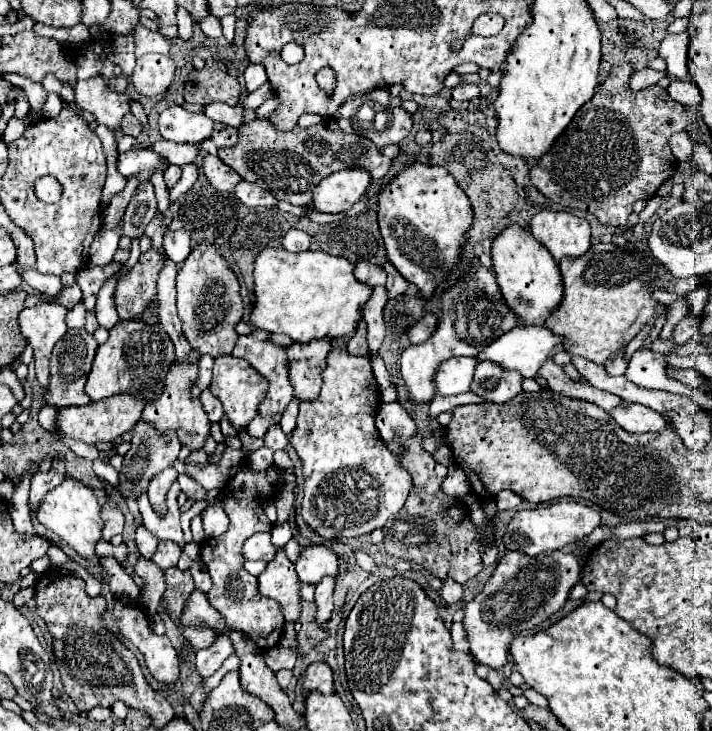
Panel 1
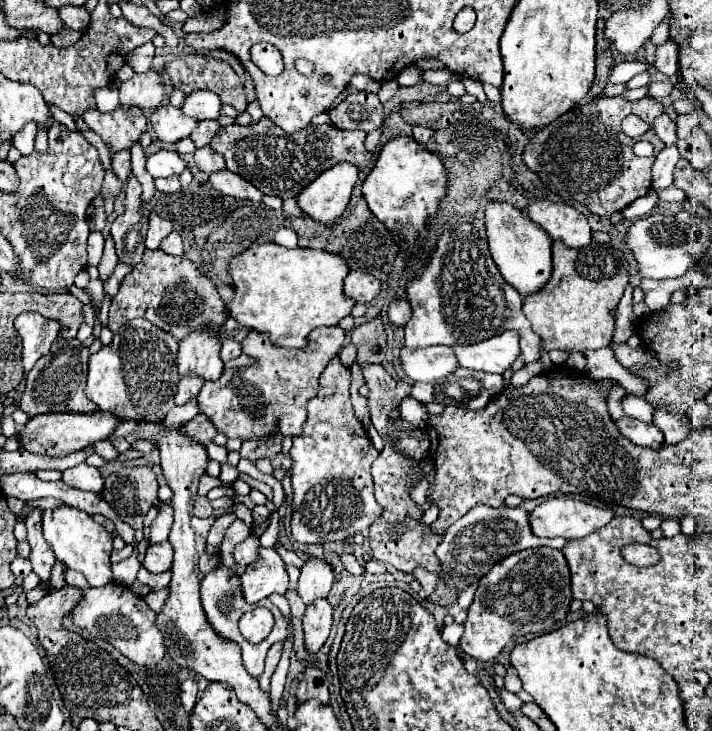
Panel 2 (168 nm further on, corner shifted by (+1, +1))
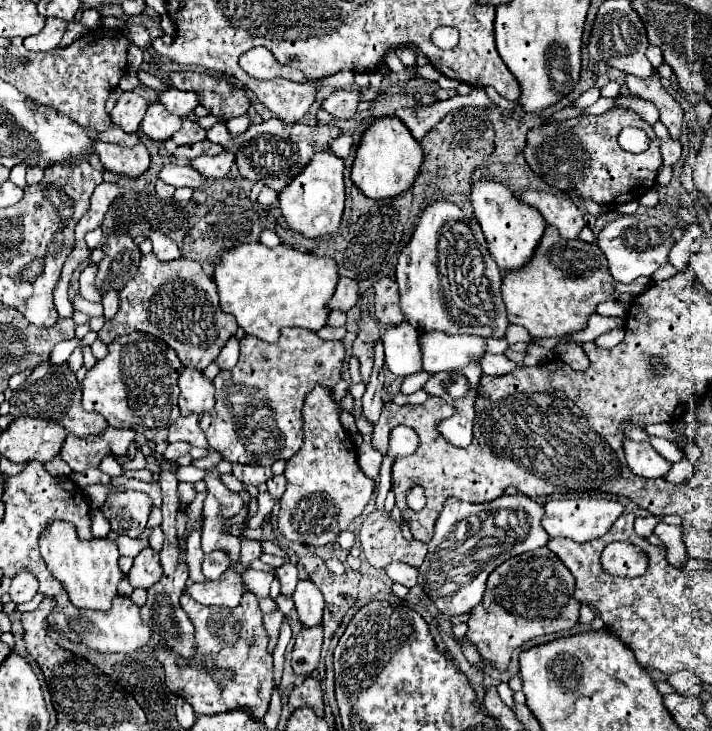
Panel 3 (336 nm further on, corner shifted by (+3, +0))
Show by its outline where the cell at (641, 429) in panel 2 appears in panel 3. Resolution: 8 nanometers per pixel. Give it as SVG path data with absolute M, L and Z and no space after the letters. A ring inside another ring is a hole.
M626 437L624 439L624 451L626 451L626 461L636 475L656 479L656 477L664 477L672 467L666 459L662 459L652 449L652 445L648 441L638 443L638 441L632 441Z

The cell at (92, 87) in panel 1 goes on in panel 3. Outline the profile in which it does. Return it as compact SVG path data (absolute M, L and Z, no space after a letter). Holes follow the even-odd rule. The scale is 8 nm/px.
M96 141L94 149L100 153L100 163L106 171L112 171L116 175L128 175L138 177L148 169L150 153L144 143L138 143L134 147L124 147L116 143L104 143Z

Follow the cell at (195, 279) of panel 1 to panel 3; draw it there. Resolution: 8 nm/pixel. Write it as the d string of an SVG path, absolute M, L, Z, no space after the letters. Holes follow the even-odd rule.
M184 367L180 373L180 411L188 415L192 411L202 413L214 407L214 381L204 375L200 369Z

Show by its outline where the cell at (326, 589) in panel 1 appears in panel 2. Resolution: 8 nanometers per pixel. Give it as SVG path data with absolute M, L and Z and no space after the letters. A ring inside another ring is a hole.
M328 600L312 602L304 612L304 646L310 654L316 654L324 646L330 634L330 626L332 606L328 604Z

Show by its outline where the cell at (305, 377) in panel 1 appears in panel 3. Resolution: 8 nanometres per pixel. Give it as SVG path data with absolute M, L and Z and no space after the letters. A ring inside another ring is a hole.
M286 327L278 343L266 343L254 336L245 335L240 341L240 361L236 367L220 371L214 377L216 405L212 411L200 415L200 427L206 433L208 445L224 455L232 463L258 463L272 465L276 459L290 459L304 441L304 417L302 407L308 393L316 383L334 387L342 375L344 361L344 343L342 341L324 341L314 331Z

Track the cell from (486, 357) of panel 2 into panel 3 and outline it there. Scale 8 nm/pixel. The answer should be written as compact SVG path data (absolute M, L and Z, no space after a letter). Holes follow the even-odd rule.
M430 331L430 335L420 335L422 339L422 359L428 373L462 369L468 363L480 363L486 355L486 337L478 335L446 335L442 331Z

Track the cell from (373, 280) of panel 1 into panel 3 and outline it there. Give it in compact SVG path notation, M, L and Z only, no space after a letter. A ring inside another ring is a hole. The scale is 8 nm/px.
M340 277L338 287L334 291L332 301L328 303L330 309L342 309L342 311L350 311L360 299L360 287L358 281L350 279L350 277Z

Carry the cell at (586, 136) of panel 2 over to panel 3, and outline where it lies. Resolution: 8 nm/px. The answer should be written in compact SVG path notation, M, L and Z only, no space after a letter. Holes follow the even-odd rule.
M610 109L602 115L580 115L566 121L552 121L532 129L526 137L524 157L530 169L540 175L552 189L590 199L600 205L620 205L640 199L648 193L662 165L660 141L654 129L640 119L632 109ZM624 127L638 127L650 137L650 147L644 153L628 153L618 145L618 135Z

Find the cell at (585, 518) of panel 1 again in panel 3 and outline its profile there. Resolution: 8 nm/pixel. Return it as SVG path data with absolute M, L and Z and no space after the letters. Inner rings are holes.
M552 499L544 503L542 527L550 537L568 537L572 541L584 543L602 537L612 523L622 515L624 507L618 501L606 499Z

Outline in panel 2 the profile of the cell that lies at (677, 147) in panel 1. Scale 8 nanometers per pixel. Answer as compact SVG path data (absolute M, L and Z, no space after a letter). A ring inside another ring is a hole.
M660 114L656 120L650 122L650 128L658 134L658 138L664 142L664 144L676 144L676 124L674 120L670 120L668 114Z

